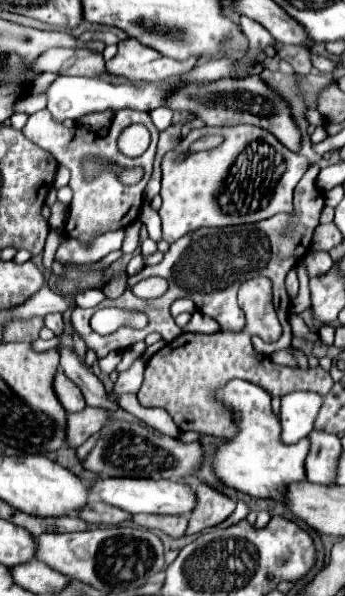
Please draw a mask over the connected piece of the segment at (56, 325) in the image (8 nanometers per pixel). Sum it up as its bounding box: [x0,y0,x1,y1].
[45,314,63,336]

